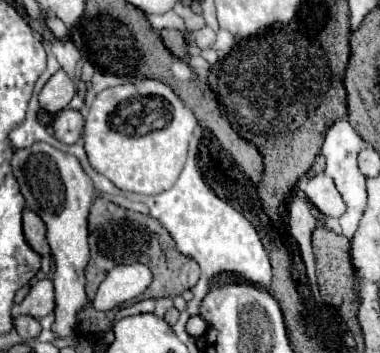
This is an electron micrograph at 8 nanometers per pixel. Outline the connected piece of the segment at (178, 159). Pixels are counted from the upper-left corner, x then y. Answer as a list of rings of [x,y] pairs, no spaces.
[[[141,78],[131,84],[105,88],[93,100],[89,116],[85,120],[83,142],[87,160],[93,166],[93,170],[107,176],[121,190],[135,194],[161,194],[177,182],[187,158],[187,146],[195,126],[197,118],[193,116],[193,112],[175,96],[175,92],[167,84],[159,80]]]

